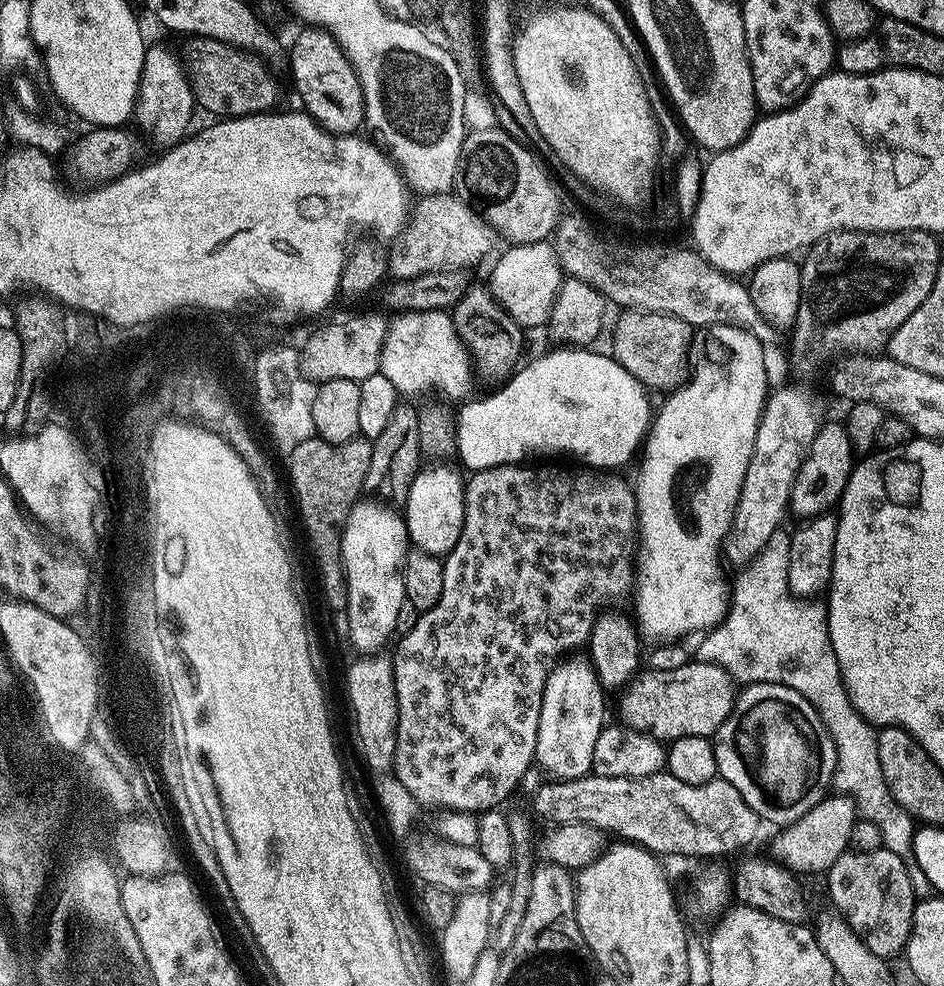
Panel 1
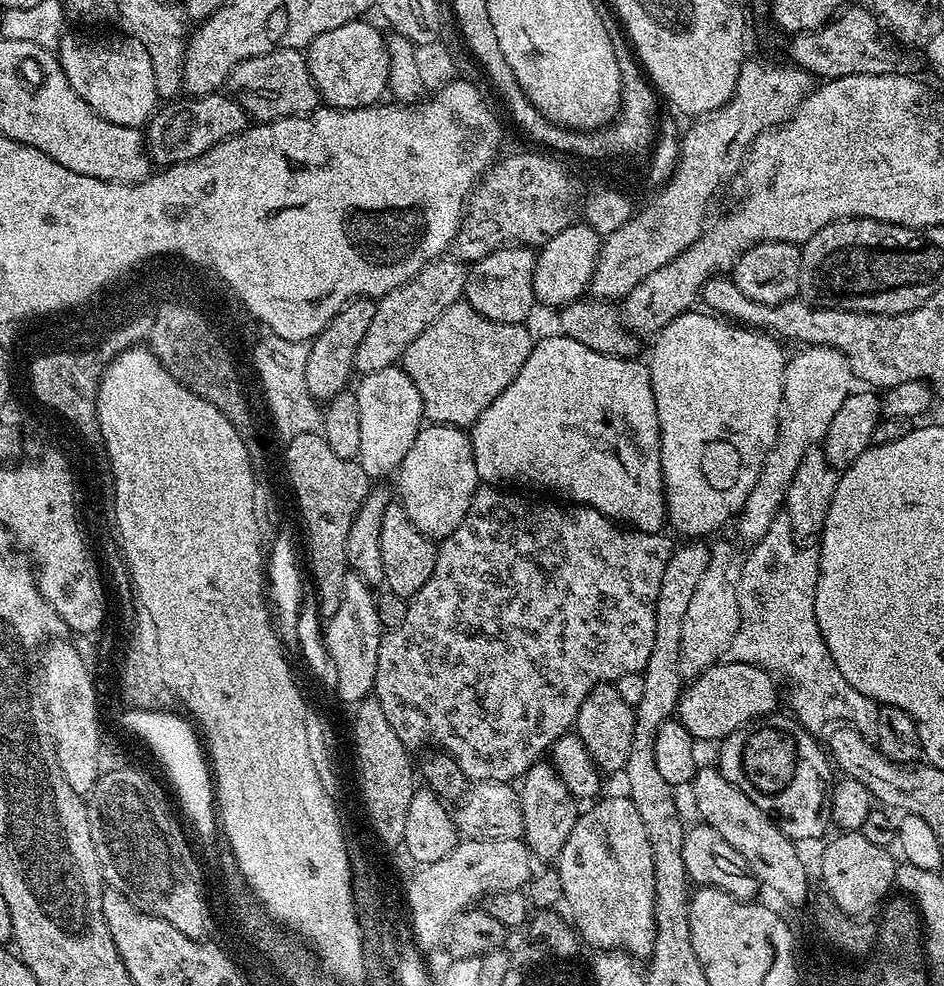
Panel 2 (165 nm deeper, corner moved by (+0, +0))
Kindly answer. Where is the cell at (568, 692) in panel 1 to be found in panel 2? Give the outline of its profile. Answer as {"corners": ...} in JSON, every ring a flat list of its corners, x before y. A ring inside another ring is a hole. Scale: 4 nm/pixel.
{"corners":[[548,762,533,764,519,781,518,791,524,819,522,837,524,843,527,844,537,861,555,861,560,855,562,846,566,846,566,838,570,838,570,830,574,830,574,822,582,811,581,805,568,791,564,780,556,773,555,768]]}

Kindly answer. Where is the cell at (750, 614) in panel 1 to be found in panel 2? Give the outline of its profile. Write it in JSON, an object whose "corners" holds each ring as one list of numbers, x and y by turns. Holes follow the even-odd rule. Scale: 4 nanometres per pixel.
{"corners":[[781,514,774,522,770,522,770,530,766,530,766,534,762,534,762,538,751,545,752,553,745,558,744,565,741,568,739,565,735,585,740,603,740,625,728,647,727,659,737,664,765,668,773,677,781,681,784,679,788,683,788,700,792,703,791,715,809,732,820,734,823,728,851,726,865,734,875,733,880,708,876,701,866,698,866,694,858,694,858,690,854,690,854,686,842,678,842,670,838,670,834,658,830,658,822,630,818,630,814,598,820,573,820,553,815,547,799,548,796,543,798,537,792,531,787,515]]}

